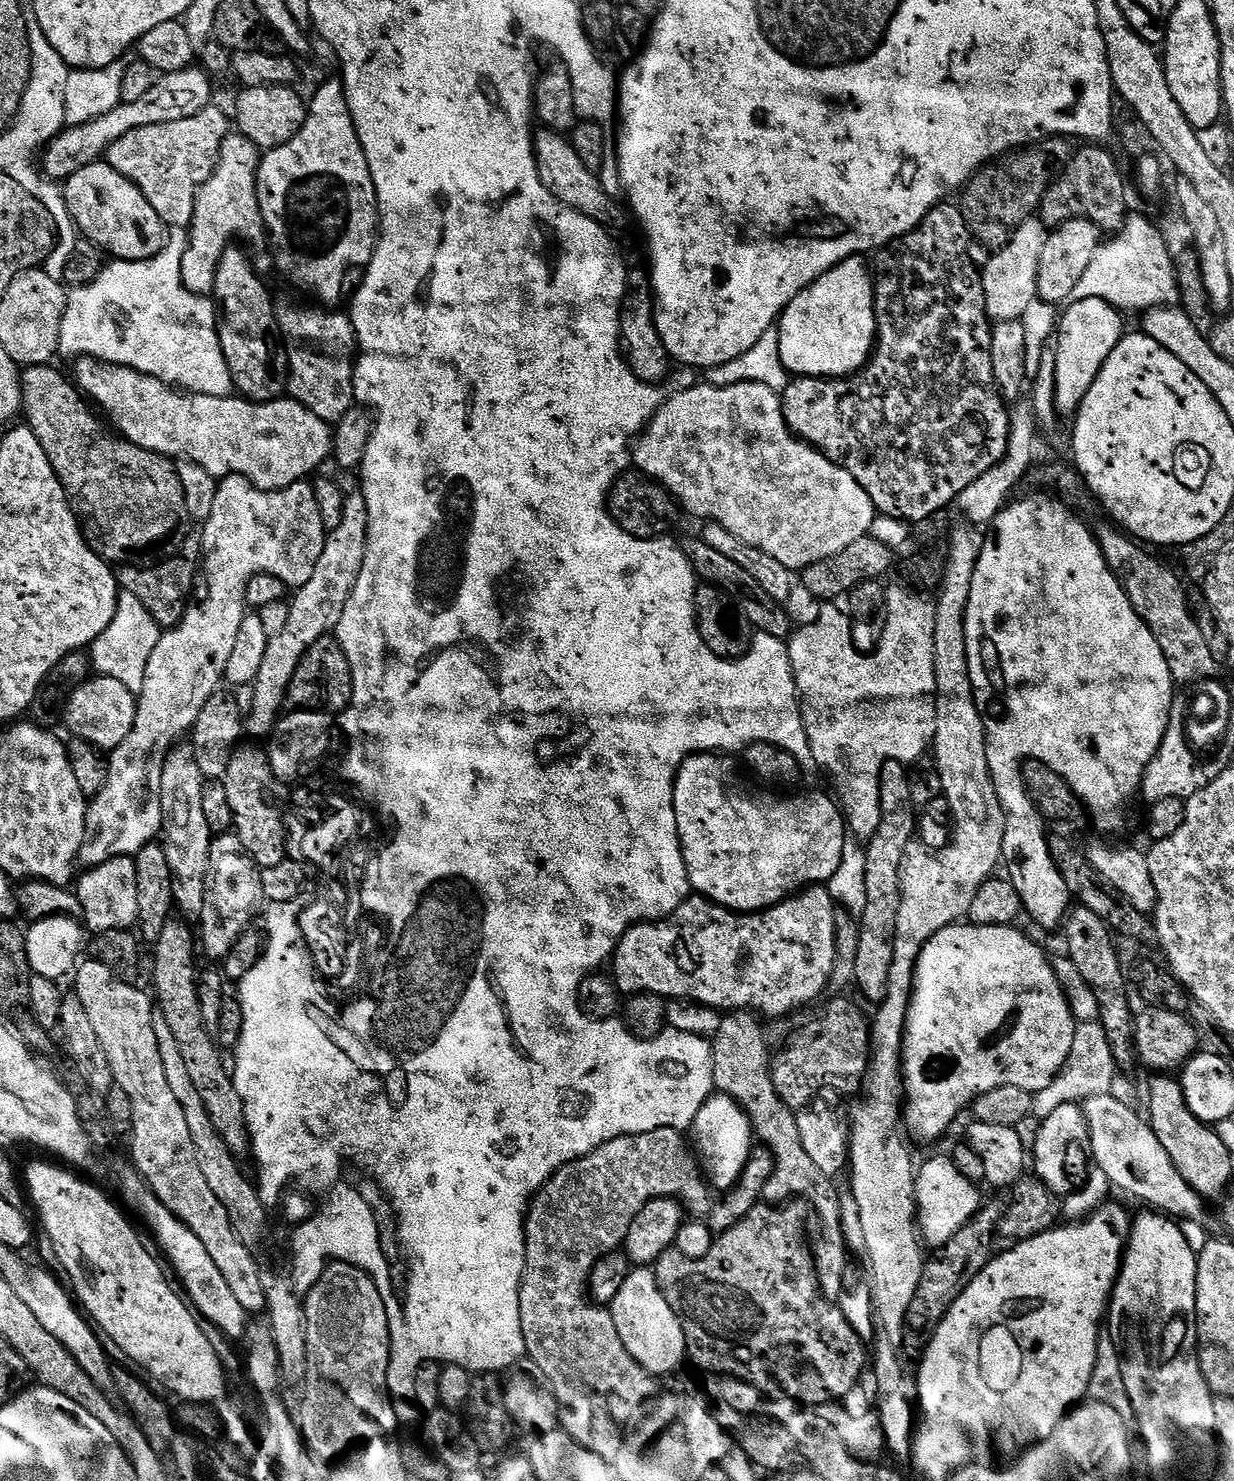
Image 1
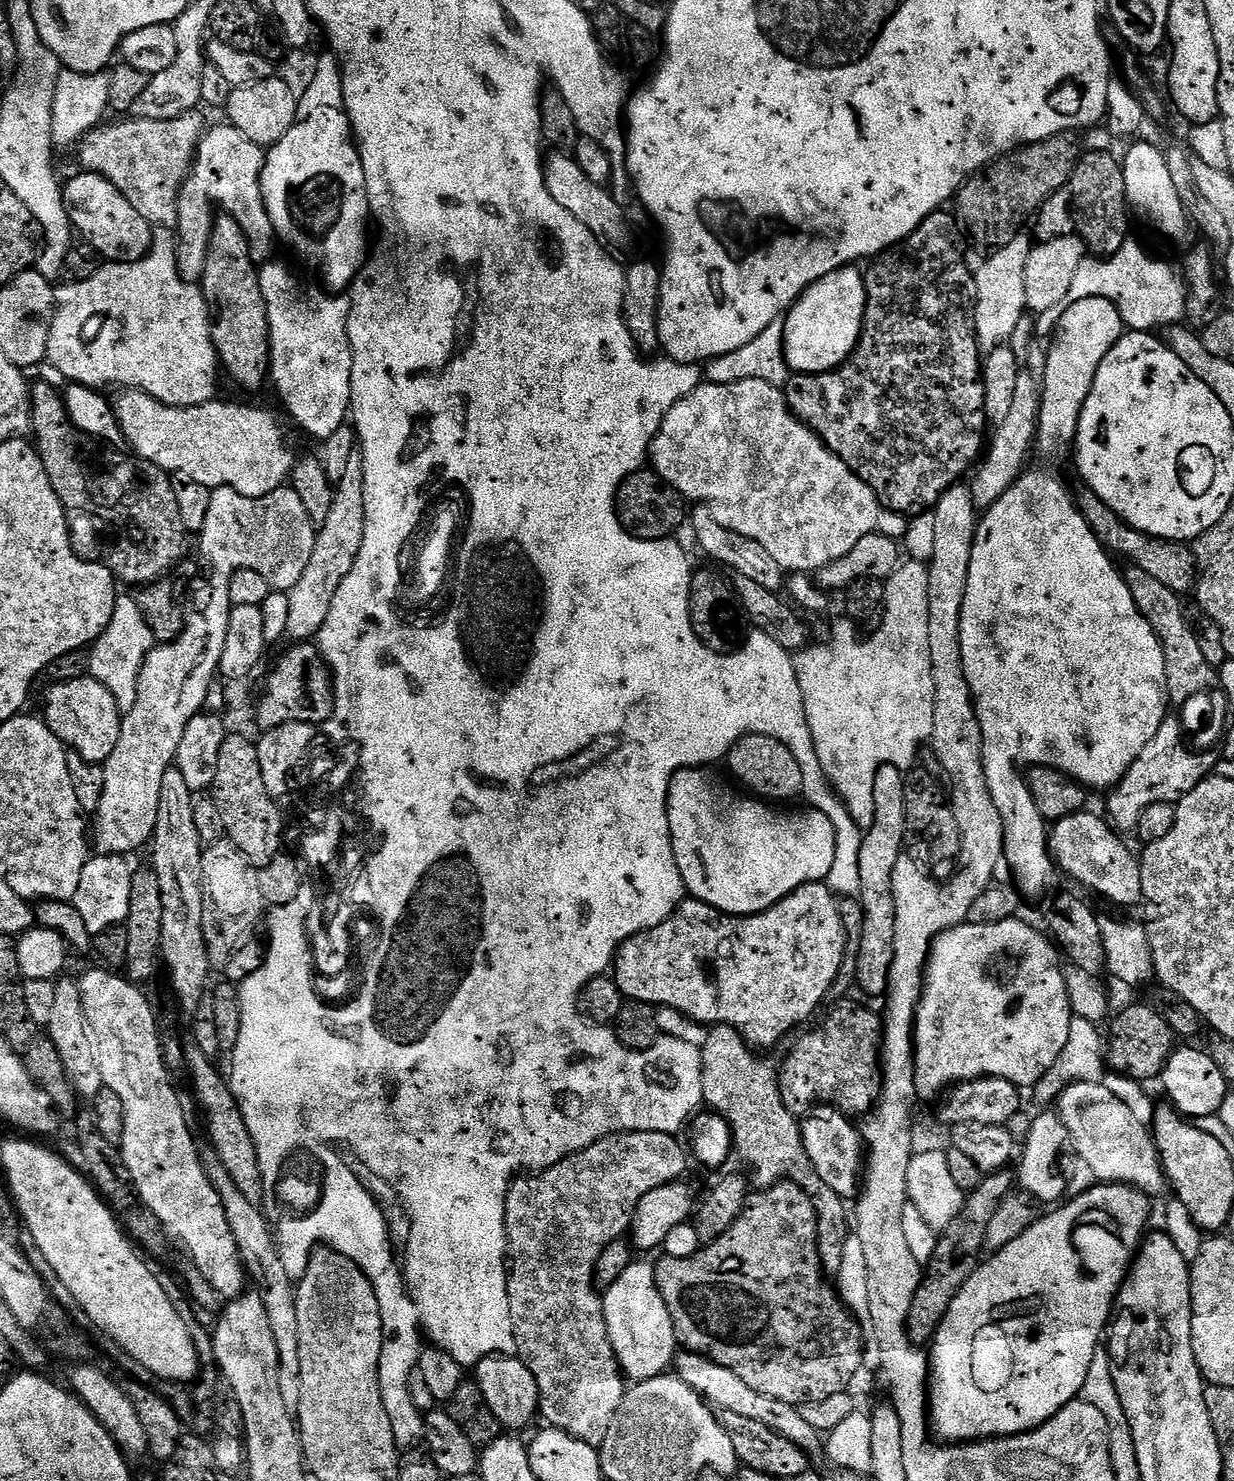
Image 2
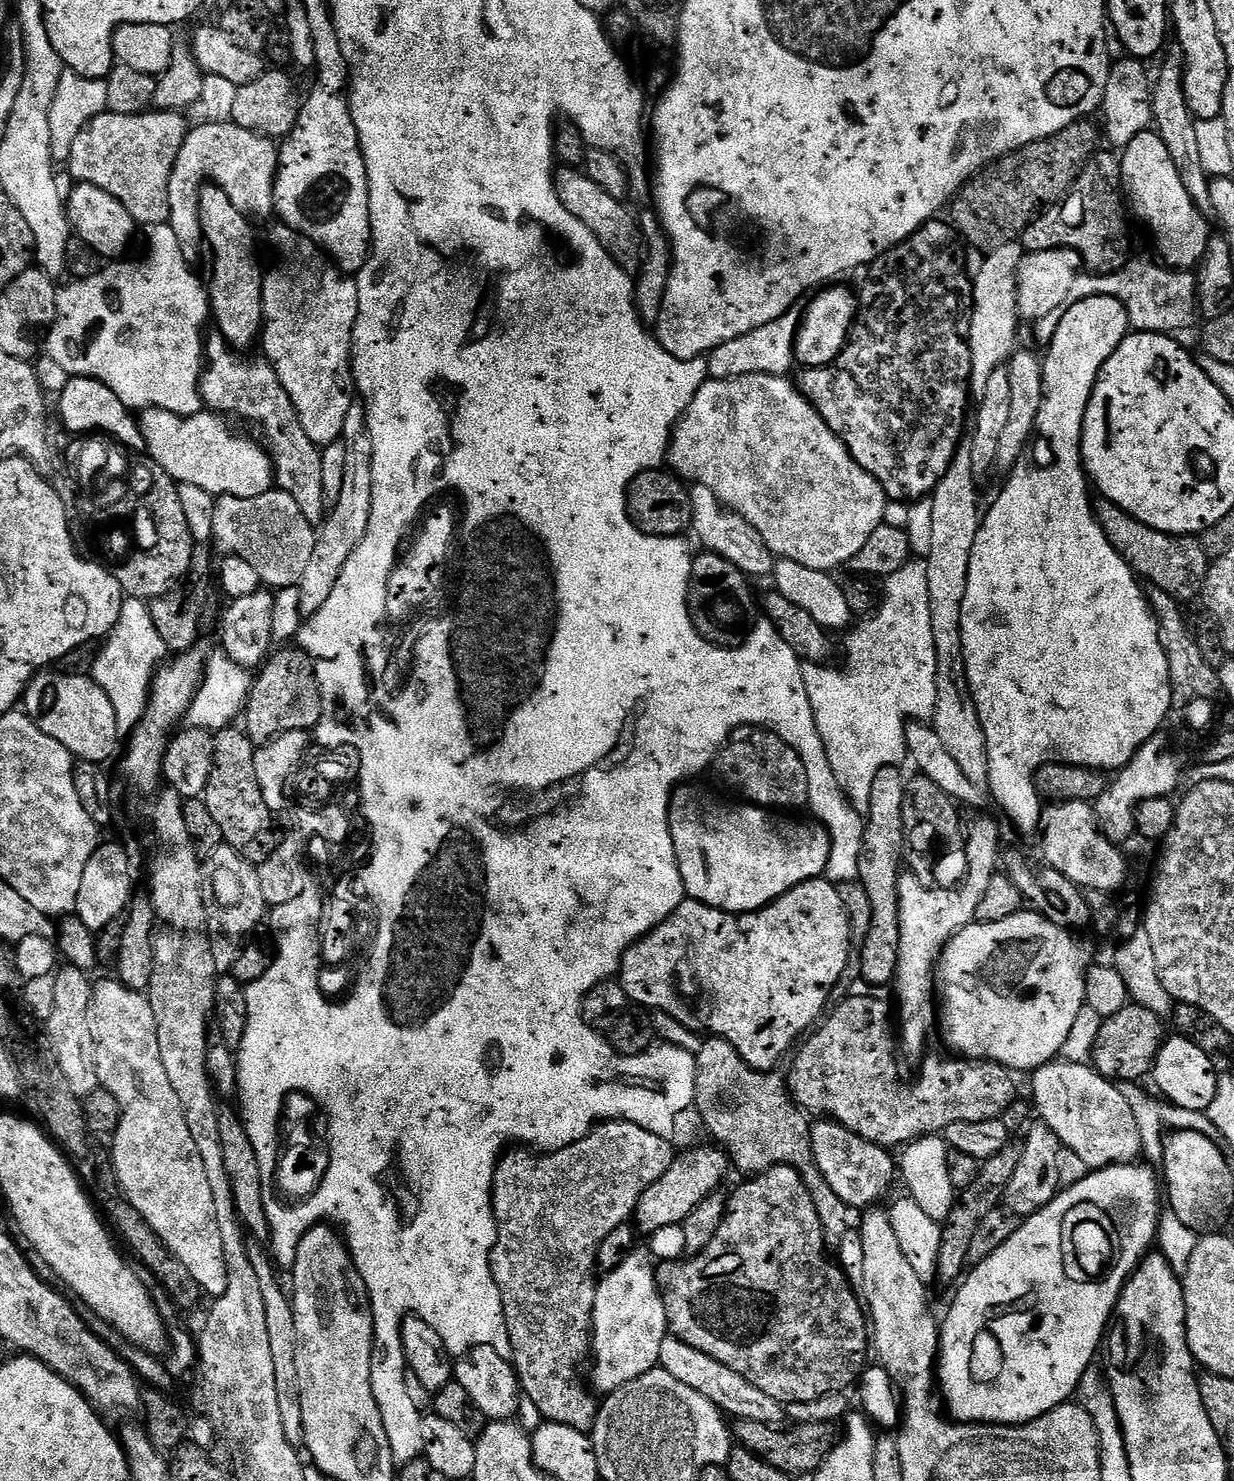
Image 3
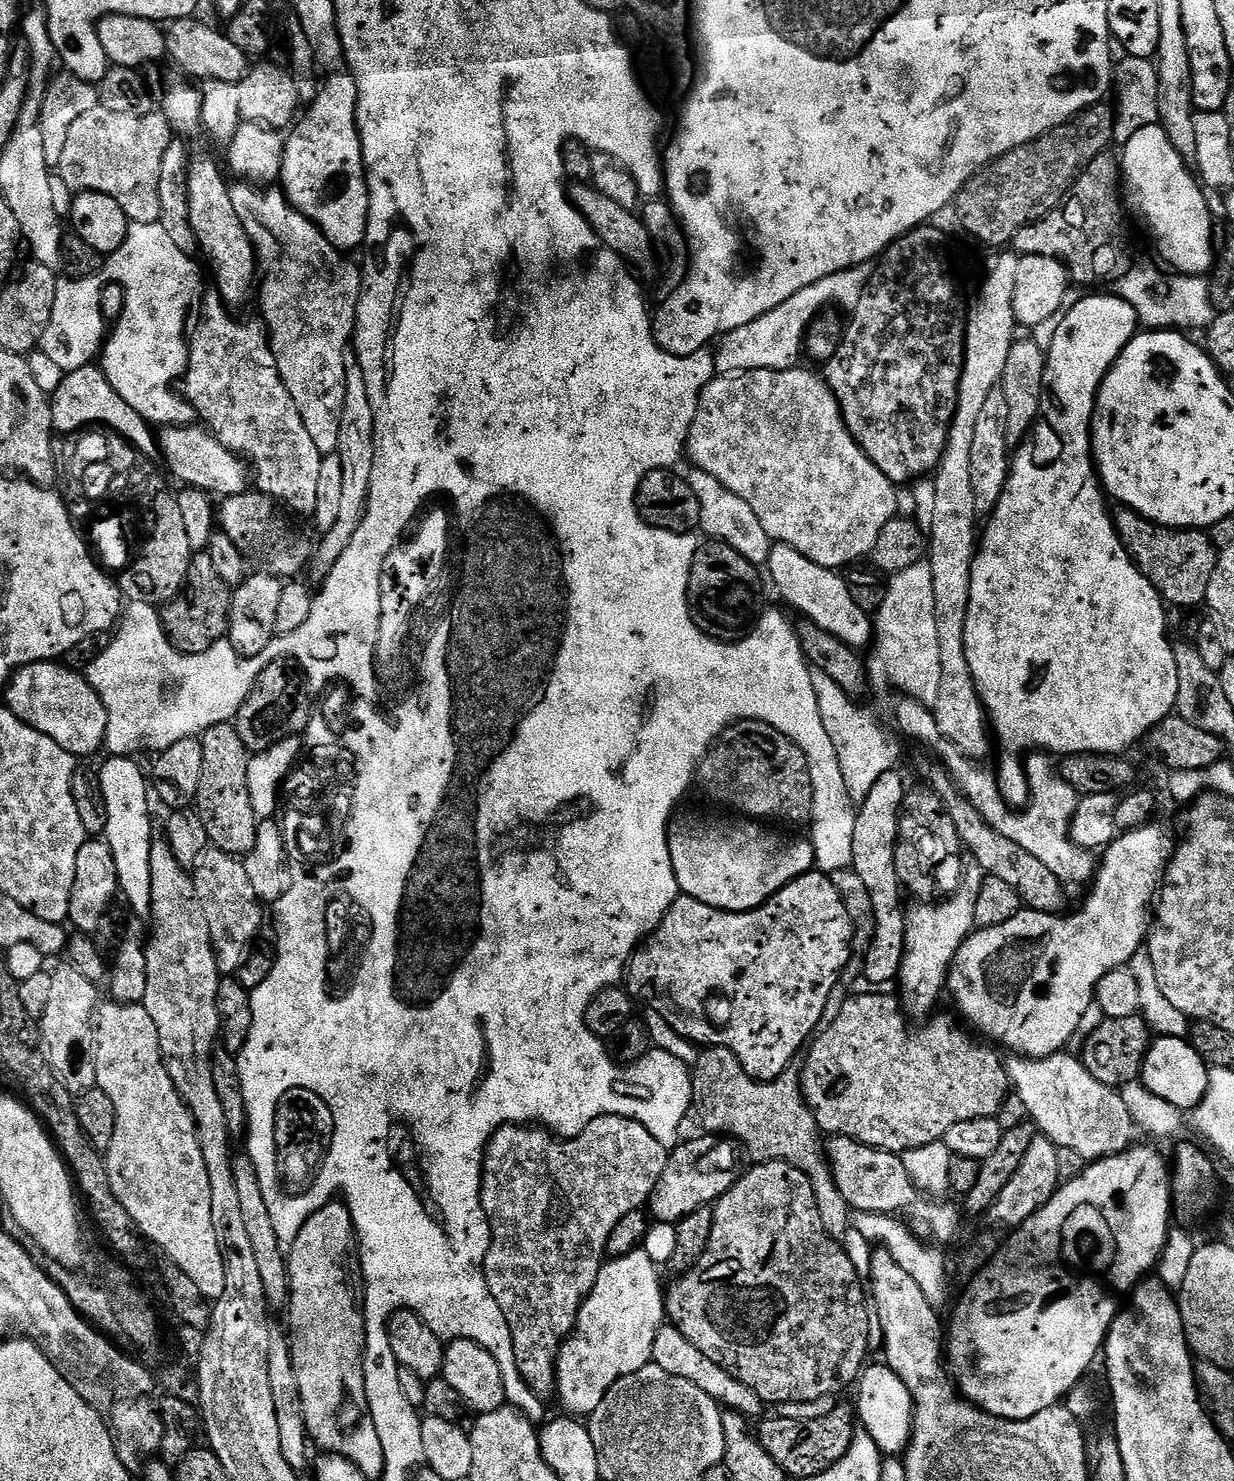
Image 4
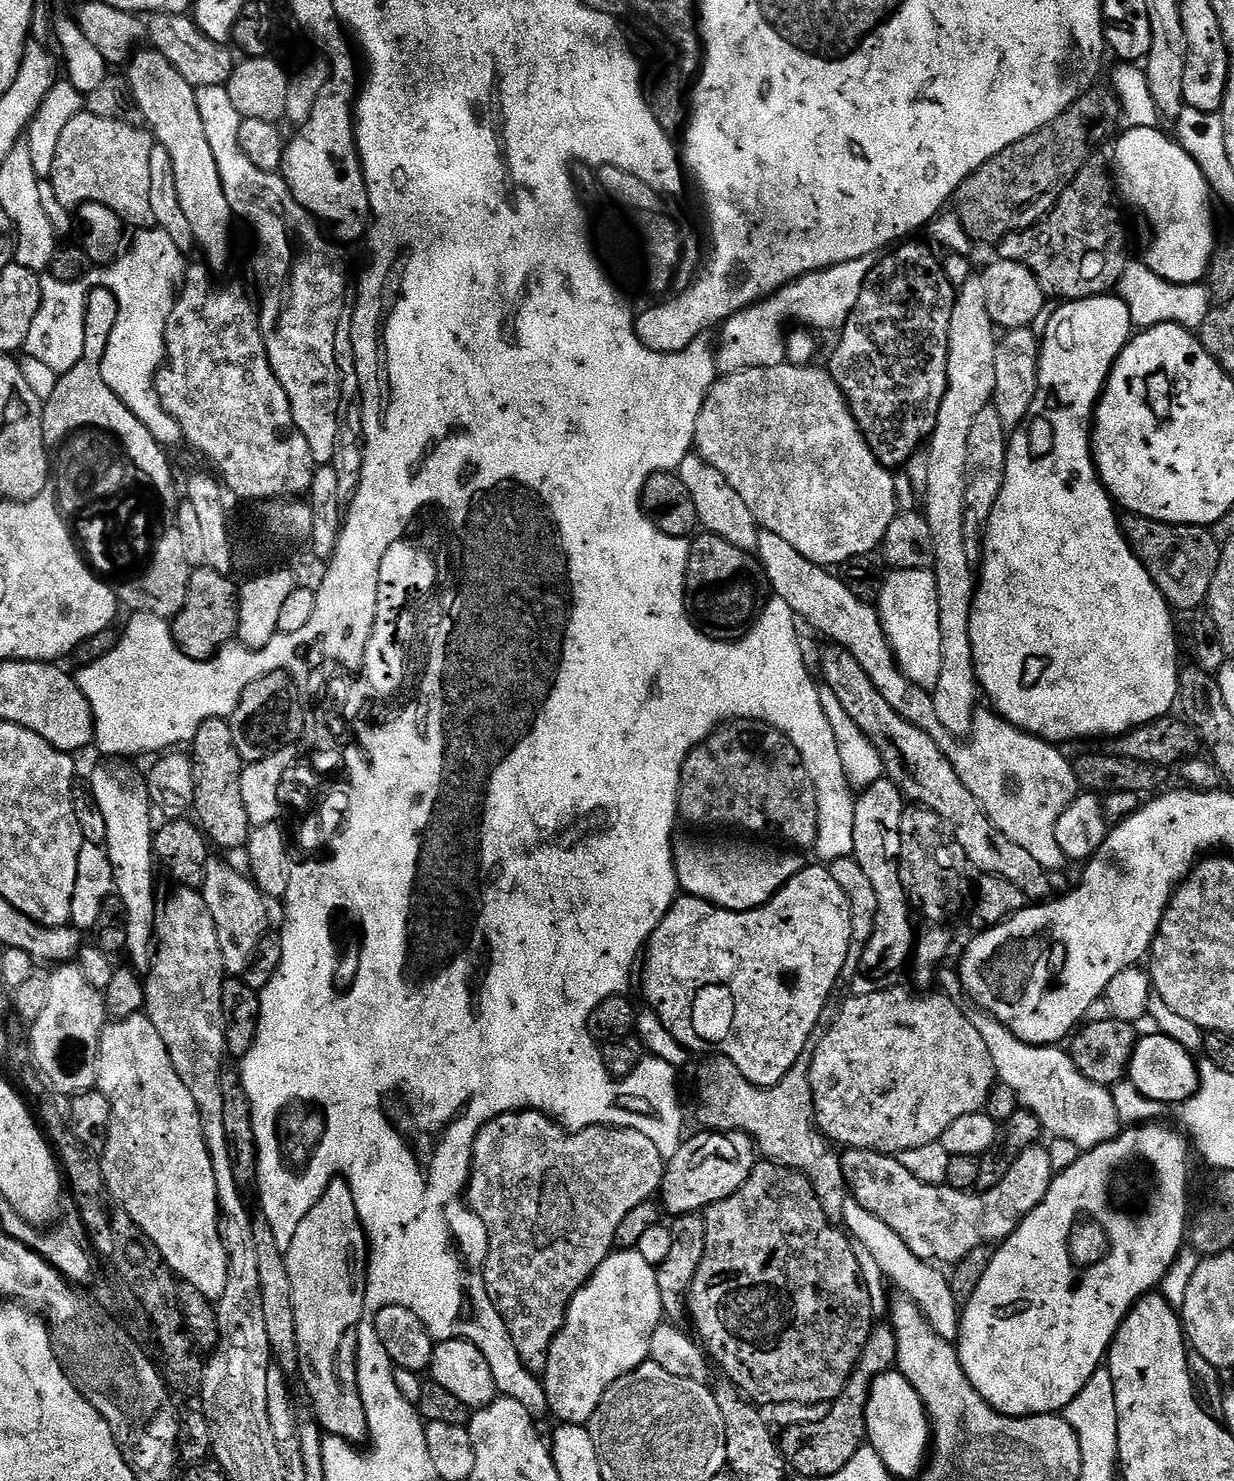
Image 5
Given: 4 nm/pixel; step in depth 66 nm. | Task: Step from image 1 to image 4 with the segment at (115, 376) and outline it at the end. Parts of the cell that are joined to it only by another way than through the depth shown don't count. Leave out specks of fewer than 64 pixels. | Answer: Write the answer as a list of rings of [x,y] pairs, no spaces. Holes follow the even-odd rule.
[[[203,426],[161,427],[158,432],[158,452],[161,457],[164,455],[164,460],[168,463],[166,468],[171,479],[181,480],[181,485],[198,488],[213,497],[220,496],[219,498],[236,496],[249,487],[250,472],[245,461],[222,446]]]

